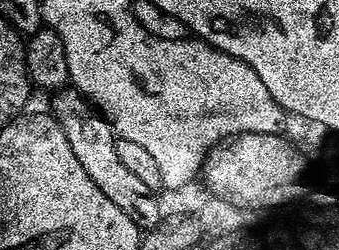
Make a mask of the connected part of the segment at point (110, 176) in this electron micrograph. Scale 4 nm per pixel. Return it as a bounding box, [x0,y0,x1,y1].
[52,89,164,229]

